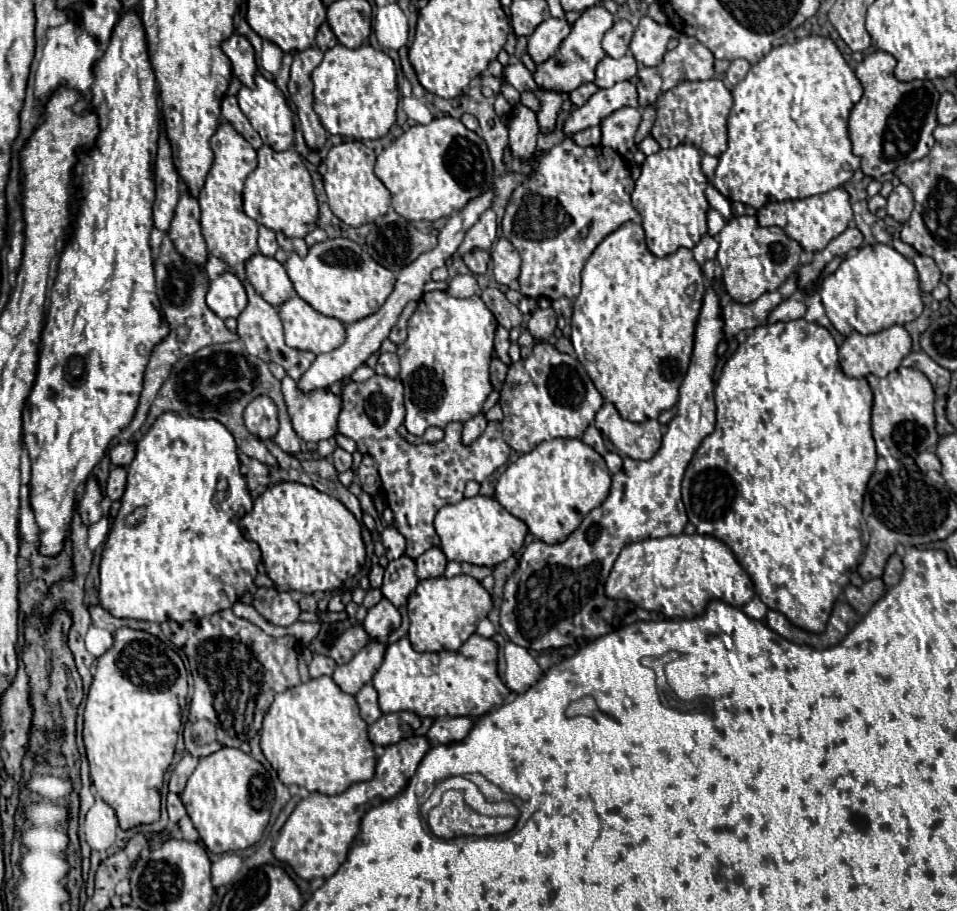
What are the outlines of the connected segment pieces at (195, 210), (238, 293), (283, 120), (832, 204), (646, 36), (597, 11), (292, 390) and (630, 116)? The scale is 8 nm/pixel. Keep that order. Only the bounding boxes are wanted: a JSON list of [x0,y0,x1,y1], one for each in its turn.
[[169,190,207,266],[207,272,247,318],[237,74,295,152],[757,188,853,252],[629,16,677,66],[535,4,615,92],[281,376,343,442],[601,106,641,154]]

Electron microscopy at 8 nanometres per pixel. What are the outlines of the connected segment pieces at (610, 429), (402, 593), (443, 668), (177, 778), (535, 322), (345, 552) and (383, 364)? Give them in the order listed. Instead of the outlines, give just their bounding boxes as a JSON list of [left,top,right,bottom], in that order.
[[595,402,661,460],[381,556,417,606],[373,634,509,718],[169,754,197,794],[527,308,557,340],[239,482,365,595],[375,354,399,380]]

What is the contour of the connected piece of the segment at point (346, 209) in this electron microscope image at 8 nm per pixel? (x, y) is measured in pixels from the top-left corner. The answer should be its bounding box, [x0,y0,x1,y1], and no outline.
[323,140,391,226]

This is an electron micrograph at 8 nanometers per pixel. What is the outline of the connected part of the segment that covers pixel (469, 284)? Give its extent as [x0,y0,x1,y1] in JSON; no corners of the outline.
[447,274,479,298]

